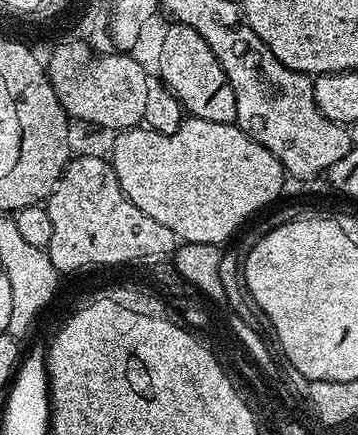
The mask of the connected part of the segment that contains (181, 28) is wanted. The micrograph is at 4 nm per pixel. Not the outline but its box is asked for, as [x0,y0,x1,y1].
[159,22,236,123]

